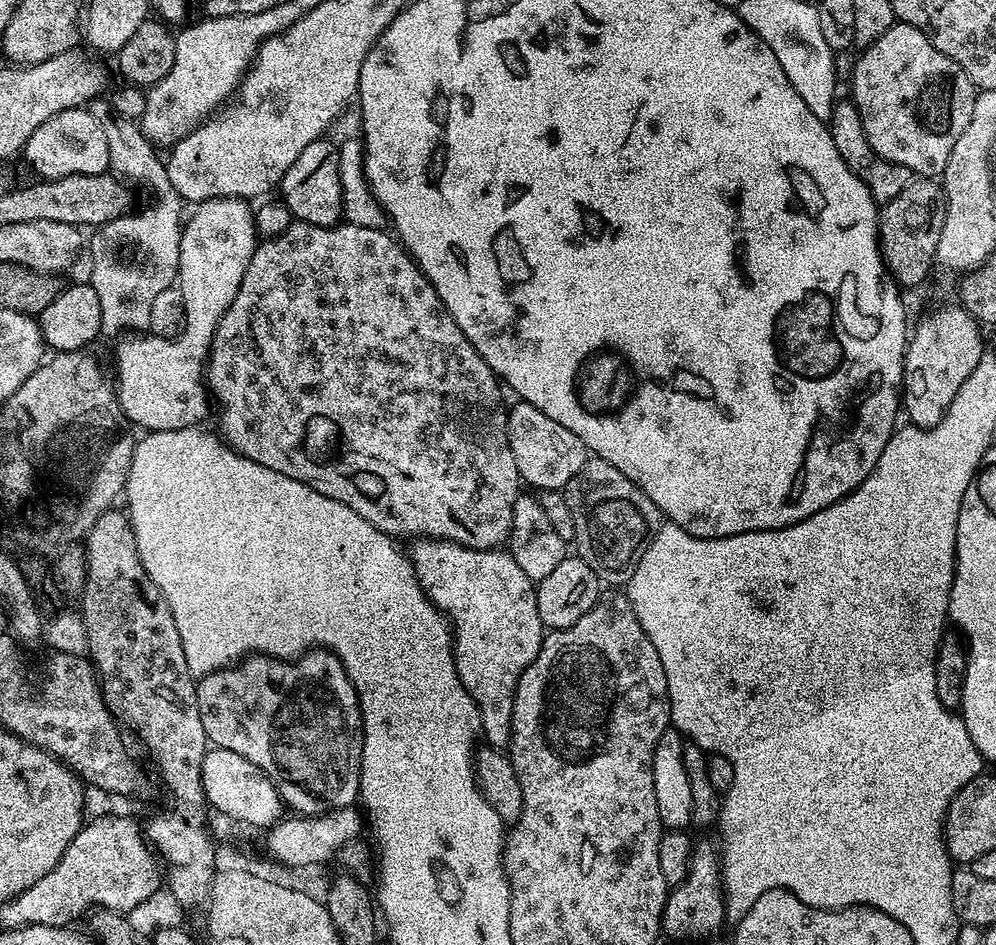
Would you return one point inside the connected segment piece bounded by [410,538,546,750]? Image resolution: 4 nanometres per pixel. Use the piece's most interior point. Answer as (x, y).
(490, 601)

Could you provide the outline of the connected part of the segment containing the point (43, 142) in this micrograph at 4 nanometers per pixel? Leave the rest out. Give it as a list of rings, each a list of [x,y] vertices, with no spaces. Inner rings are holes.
[[[87,107],[62,110],[62,114],[46,118],[46,122],[42,122],[42,126],[38,126],[38,130],[34,130],[24,143],[23,156],[40,180],[60,180],[63,176],[74,174],[102,176],[109,171],[106,134],[99,118]]]

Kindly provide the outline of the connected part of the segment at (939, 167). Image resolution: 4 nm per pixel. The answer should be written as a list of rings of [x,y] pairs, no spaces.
[[[896,23],[886,30],[878,42],[859,53],[856,65],[852,68],[852,93],[850,99],[855,104],[862,118],[862,126],[866,130],[866,138],[870,138],[870,146],[882,158],[894,162],[898,166],[906,166],[920,178],[936,178],[941,175],[950,162],[950,150],[954,150],[954,142],[958,142],[962,130],[970,126],[970,114],[974,114],[977,87],[970,82],[966,70],[958,66],[942,50],[938,50],[914,26]]]

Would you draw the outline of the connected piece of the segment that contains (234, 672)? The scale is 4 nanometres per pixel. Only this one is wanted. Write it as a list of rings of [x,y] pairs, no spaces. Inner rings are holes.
[[[313,648],[303,656],[291,660],[277,660],[274,656],[262,656],[253,654],[245,656],[243,660],[227,667],[212,672],[209,676],[199,677],[196,685],[196,697],[198,698],[198,714],[202,714],[202,730],[206,730],[209,745],[232,750],[240,754],[242,758],[250,762],[262,771],[279,789],[283,803],[293,808],[293,813],[301,816],[324,816],[328,812],[336,812],[340,808],[351,808],[357,803],[360,794],[360,759],[362,758],[362,746],[364,745],[364,716],[360,712],[360,699],[356,697],[354,686],[342,666],[342,662],[336,657],[336,653],[326,648]]]

